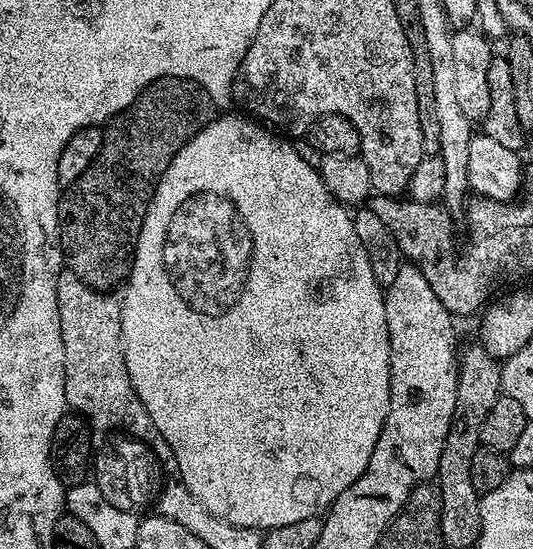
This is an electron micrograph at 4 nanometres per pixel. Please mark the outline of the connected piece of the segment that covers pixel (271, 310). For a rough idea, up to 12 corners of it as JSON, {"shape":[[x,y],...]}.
{"shape":[[220,115],[125,281],[129,382],[233,528],[326,513],[385,292],[287,138]]}

